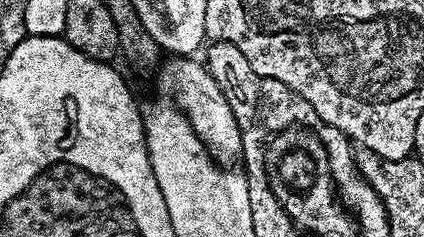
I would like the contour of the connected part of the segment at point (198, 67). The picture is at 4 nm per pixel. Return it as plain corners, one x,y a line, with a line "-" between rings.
172,58
159,69
160,84
169,92
171,103
183,112
189,126
196,132
197,138
204,143
205,149
213,160
224,166
241,159
242,134
238,130
238,121
234,118
234,110
230,110
230,102
222,94
218,82
209,74
207,67
196,58

